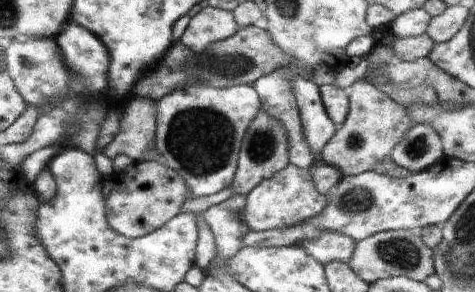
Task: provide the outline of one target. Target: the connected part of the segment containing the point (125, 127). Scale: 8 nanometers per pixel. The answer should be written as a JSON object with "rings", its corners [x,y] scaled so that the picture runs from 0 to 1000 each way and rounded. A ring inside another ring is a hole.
{"rings":[[[291,332],[291,339],[276,346],[269,366],[261,370],[253,449],[240,476],[227,486],[227,497],[217,503],[217,524],[236,551],[246,531],[269,534],[286,555],[307,545],[337,551],[335,527],[326,510],[326,490],[322,486],[328,438],[324,346],[314,336]]]}

